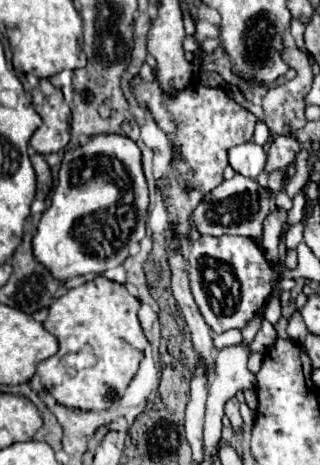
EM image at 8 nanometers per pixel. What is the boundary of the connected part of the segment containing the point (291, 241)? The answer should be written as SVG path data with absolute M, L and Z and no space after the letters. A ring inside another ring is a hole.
M296 223L285 234L285 245L287 249L296 249L303 241L304 224Z

